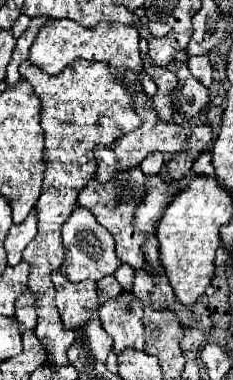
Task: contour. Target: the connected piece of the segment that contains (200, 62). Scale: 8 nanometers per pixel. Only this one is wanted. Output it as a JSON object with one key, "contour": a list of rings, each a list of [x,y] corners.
{"contour":[[[199,55],[199,57],[189,57],[187,61],[191,73],[205,85],[209,87],[211,85],[211,63],[209,63],[209,57],[207,55]]]}

